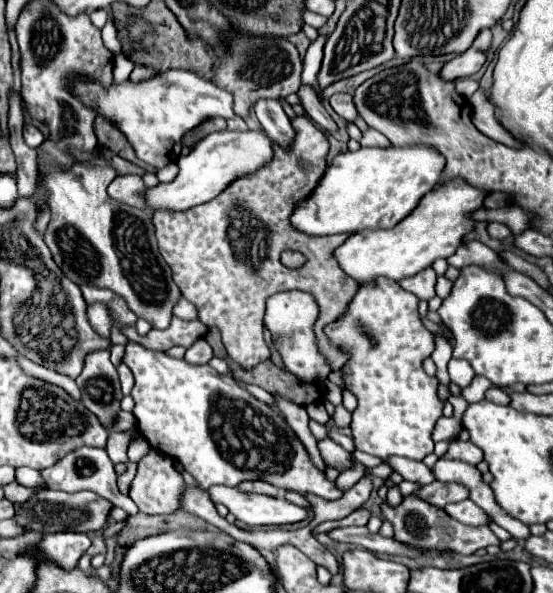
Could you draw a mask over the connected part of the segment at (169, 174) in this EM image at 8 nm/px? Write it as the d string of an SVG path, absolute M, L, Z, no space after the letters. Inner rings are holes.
M171 162L171 164L167 164L165 168L161 168L161 170L156 173L156 176L160 182L167 183L174 180L177 172L179 172L179 170L177 170L177 164Z

